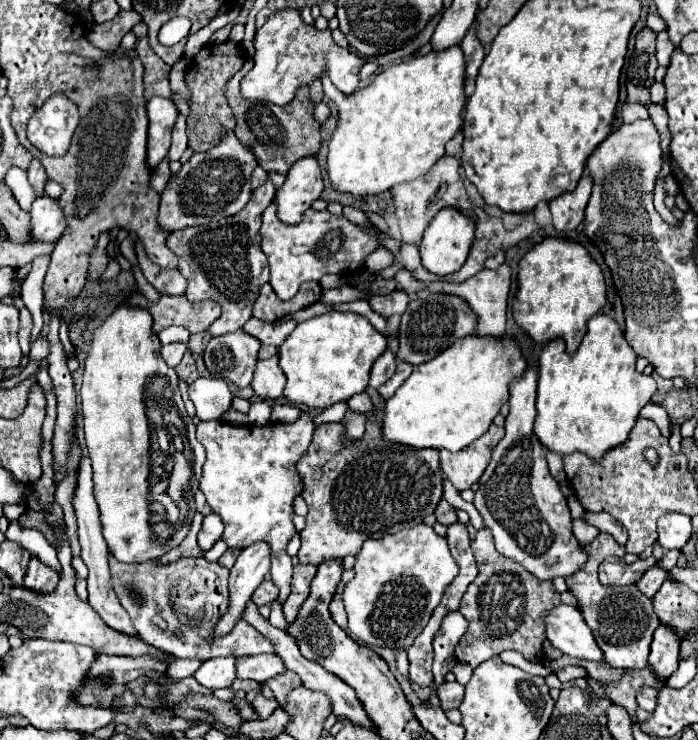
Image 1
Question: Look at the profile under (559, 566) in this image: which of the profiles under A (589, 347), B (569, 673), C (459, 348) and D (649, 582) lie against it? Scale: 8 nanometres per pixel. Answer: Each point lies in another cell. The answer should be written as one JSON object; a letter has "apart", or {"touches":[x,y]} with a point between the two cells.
{"A":{"touches":[536,410]},"B":"apart","C":{"touches":[515,378]},"D":"apart"}

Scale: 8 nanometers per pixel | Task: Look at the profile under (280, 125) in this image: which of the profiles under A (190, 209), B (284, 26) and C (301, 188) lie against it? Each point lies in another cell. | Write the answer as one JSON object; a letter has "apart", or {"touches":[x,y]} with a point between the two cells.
{"A":{"touches":[246,147]},"B":{"touches":[264,100]},"C":{"touches":[296,162]}}

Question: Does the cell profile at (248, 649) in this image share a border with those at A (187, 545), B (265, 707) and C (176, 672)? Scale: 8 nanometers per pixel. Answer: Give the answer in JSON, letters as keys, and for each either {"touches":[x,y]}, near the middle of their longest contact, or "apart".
{"A":{"touches":[180,558]},"B":"apart","C":{"touches":[186,658]}}

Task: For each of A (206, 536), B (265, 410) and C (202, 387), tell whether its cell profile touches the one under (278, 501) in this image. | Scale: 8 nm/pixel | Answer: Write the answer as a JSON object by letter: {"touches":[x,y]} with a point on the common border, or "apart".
{"A":{"touches":[221,522]},"B":{"touches":[259,425]},"C":{"touches":[211,419]}}

